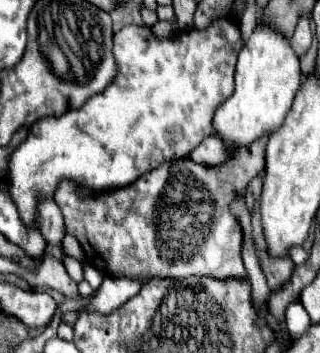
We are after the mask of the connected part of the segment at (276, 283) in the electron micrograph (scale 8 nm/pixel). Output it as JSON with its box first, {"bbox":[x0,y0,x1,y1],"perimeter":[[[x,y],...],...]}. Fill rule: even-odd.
{"bbox":[255,246,293,290],"perimeter":[[[255,246],[255,252],[257,252],[257,258],[261,262],[261,270],[267,278],[267,284],[271,290],[277,290],[281,288],[293,274],[293,262],[287,258],[287,256],[271,256],[267,250],[261,250]]]}

